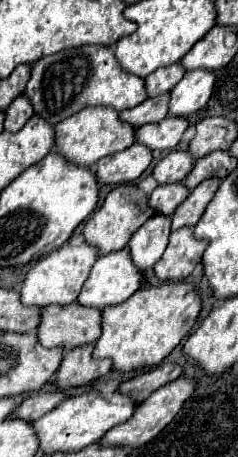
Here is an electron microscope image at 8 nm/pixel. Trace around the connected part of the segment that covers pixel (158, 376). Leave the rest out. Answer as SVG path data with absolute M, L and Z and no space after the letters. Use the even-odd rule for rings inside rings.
M159 364L157 368L139 374L131 380L125 380L119 384L121 394L131 394L135 402L143 402L147 396L151 396L157 388L161 388L167 382L177 380L181 374L181 366L177 364Z

